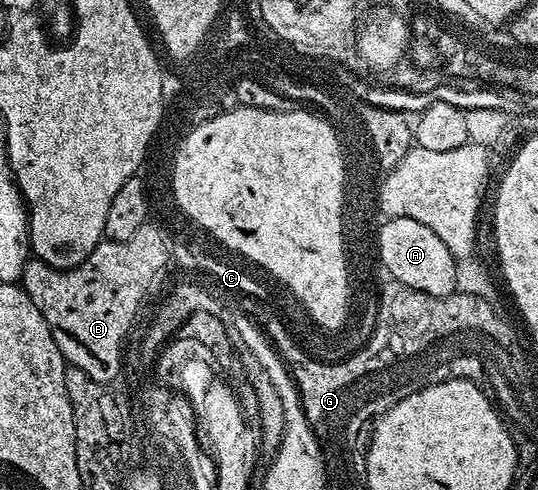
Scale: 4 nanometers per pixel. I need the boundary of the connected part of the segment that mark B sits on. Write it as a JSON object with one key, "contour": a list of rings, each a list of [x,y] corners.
{"contour":[[[146,224],[131,240],[103,240],[83,264],[70,270],[57,270],[30,257],[19,285],[31,296],[35,308],[43,312],[43,320],[47,320],[66,363],[87,372],[91,380],[109,384],[121,370],[121,345],[126,345],[133,325],[134,306],[146,301],[149,285],[168,262],[170,249],[163,242],[160,228]]]}

